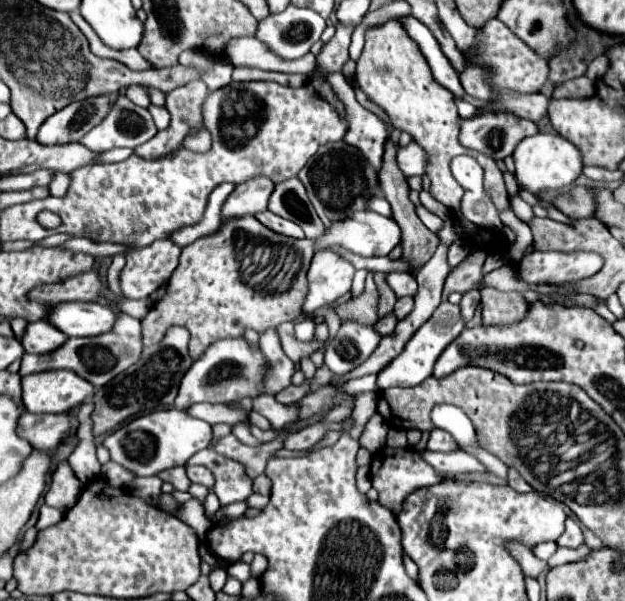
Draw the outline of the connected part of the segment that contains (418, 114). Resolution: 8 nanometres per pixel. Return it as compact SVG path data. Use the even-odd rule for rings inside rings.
M390 18L388 22L380 24L380 26L368 28L364 32L364 38L366 38L366 44L364 44L362 56L358 60L358 72L356 72L356 80L358 80L360 88L368 94L368 98L372 102L376 102L380 108L386 110L394 128L408 132L414 138L414 142L418 142L430 154L430 164L426 168L426 176L432 180L430 194L436 200L440 200L446 208L450 208L450 212L454 212L456 220L460 220L460 224L468 228L470 245L488 248L488 250L500 250L502 248L500 244L506 244L500 234L488 232L482 226L466 220L460 214L460 202L462 202L464 190L450 172L450 160L458 154L468 154L468 156L476 158L476 162L484 168L484 190L490 196L490 200L494 202L494 206L498 208L498 212L510 208L510 200L508 200L508 192L506 192L506 186L502 180L502 172L496 166L496 162L492 158L488 158L480 152L472 152L470 148L464 148L460 144L460 140L458 140L460 116L458 116L452 92L434 80L424 54L420 52L418 44L408 36L408 32L400 20Z

